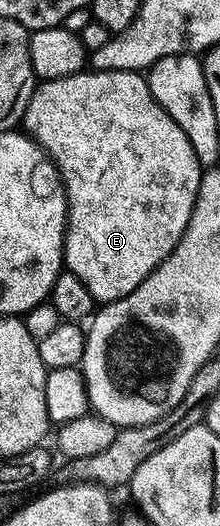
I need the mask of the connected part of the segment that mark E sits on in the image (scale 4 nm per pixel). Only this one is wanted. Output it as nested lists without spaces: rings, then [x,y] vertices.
[[[98,69],[75,73],[69,77],[59,77],[53,81],[40,81],[31,90],[27,101],[23,106],[23,128],[55,165],[57,173],[60,174],[60,184],[64,187],[64,198],[68,200],[68,219],[64,231],[64,265],[67,272],[78,275],[78,279],[86,283],[86,291],[90,291],[93,302],[107,303],[130,295],[130,291],[134,291],[134,287],[138,287],[142,279],[149,277],[170,256],[190,223],[190,215],[194,211],[200,186],[202,166],[196,157],[194,147],[190,147],[186,131],[182,131],[182,127],[178,127],[178,123],[174,123],[174,119],[170,119],[170,115],[166,115],[163,107],[156,102],[147,80],[139,72],[127,69]]]

